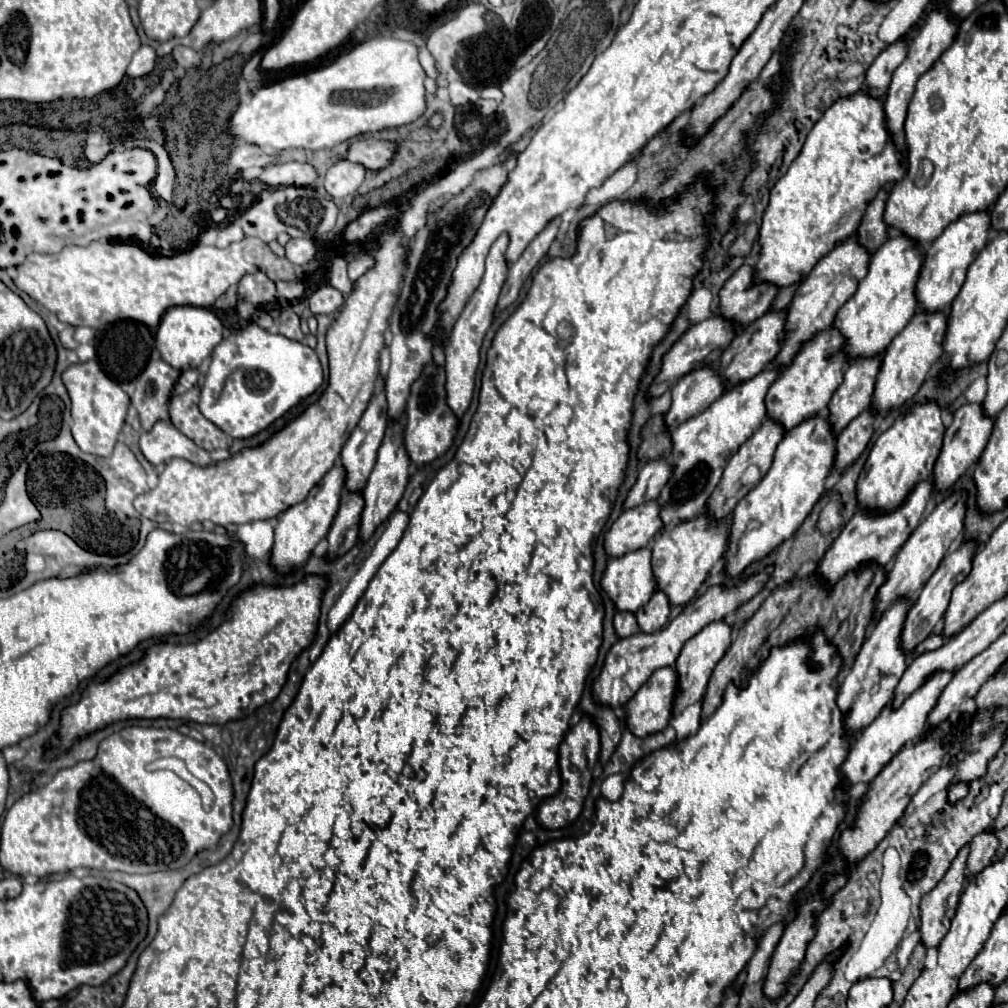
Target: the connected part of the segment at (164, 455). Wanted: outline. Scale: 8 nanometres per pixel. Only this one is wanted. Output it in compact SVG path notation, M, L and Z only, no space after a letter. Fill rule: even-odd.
M158 420L150 432L144 432L140 436L140 450L154 466L172 458L186 458L198 466L214 464L208 452L178 432L170 420Z

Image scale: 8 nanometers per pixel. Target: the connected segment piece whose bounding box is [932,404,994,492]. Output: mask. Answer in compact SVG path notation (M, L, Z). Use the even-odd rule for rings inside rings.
M964 404L962 408L958 408L954 412L954 420L952 424L946 428L946 436L942 442L942 452L938 454L938 460L934 464L934 472L932 472L932 480L934 480L934 488L936 490L948 490L950 486L956 484L956 480L980 458L990 434L992 434L992 426L994 420L986 418L982 414L982 406L980 404Z

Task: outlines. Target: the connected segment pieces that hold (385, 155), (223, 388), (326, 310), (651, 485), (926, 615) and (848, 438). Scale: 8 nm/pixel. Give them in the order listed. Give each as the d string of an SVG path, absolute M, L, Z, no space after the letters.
M368 138L368 140L362 140L362 142L352 142L346 158L366 166L368 170L380 170L392 160L394 148L396 146L392 142Z
M258 324L239 330L224 338L212 352L212 362L206 372L200 394L200 412L212 420L220 430L230 438L250 438L270 426L276 418L286 414L302 398L310 396L322 384L322 366L316 352L296 340L290 340L282 334L270 334Z
M322 286L310 296L310 310L314 316L318 314L336 314L344 304L342 292L338 292L332 286Z
M652 460L644 464L638 472L636 484L626 494L624 508L634 508L650 500L656 500L662 486L668 482L670 474L672 474L672 464L666 460Z
M964 542L964 544L960 544L958 550L950 552L950 554L942 560L942 564L940 564L938 570L934 572L934 576L932 576L932 578L924 584L924 588L920 590L918 598L914 600L914 608L910 608L910 612L906 614L906 624L902 626L902 652L906 652L906 656L914 654L914 648L916 648L922 640L926 640L926 636L938 632L938 628L940 628L938 622L942 620L942 616L944 616L944 612L946 612L946 608L948 608L950 594L952 594L954 586L956 586L958 582L962 582L962 580L968 576L970 568L972 568L974 548L976 548L974 542Z
M866 410L860 416L856 416L844 428L844 432L838 436L836 458L834 458L834 468L836 470L844 472L866 450L868 440L872 436L872 422L874 422L874 412L872 410Z

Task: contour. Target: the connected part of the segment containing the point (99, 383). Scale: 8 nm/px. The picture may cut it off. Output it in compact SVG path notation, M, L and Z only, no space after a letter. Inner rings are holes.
M96 360L72 364L62 372L62 382L72 402L72 436L76 444L88 454L110 456L124 426L126 410L130 404L128 394L102 372Z

